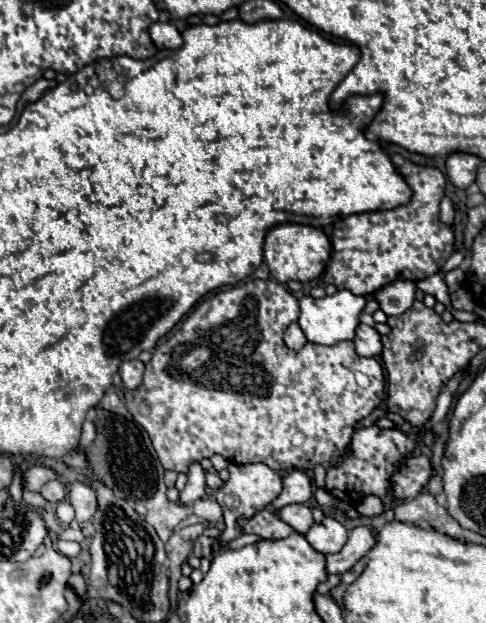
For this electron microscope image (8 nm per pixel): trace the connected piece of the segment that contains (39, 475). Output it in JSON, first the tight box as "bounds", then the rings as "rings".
{"bounds":[24,465,58,493],"rings":[[[30,465],[24,471],[24,487],[34,493],[40,493],[40,489],[52,479],[58,479],[56,471],[50,467],[44,467],[44,465]]]}

